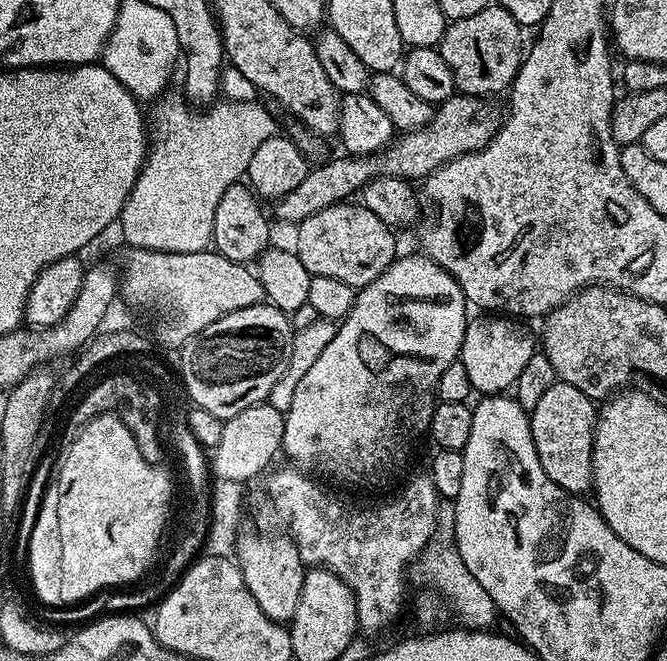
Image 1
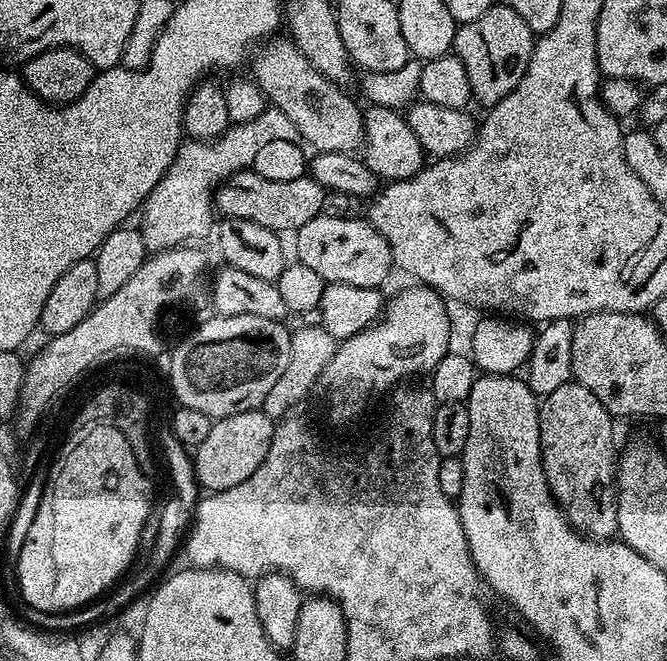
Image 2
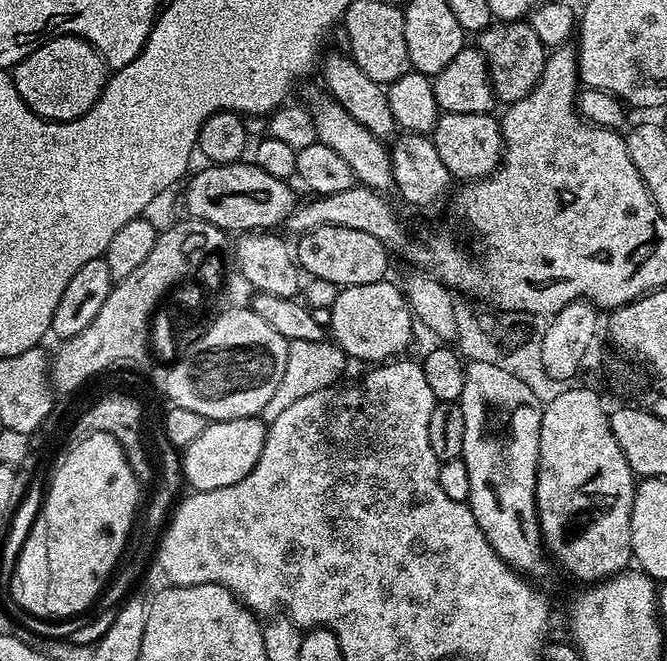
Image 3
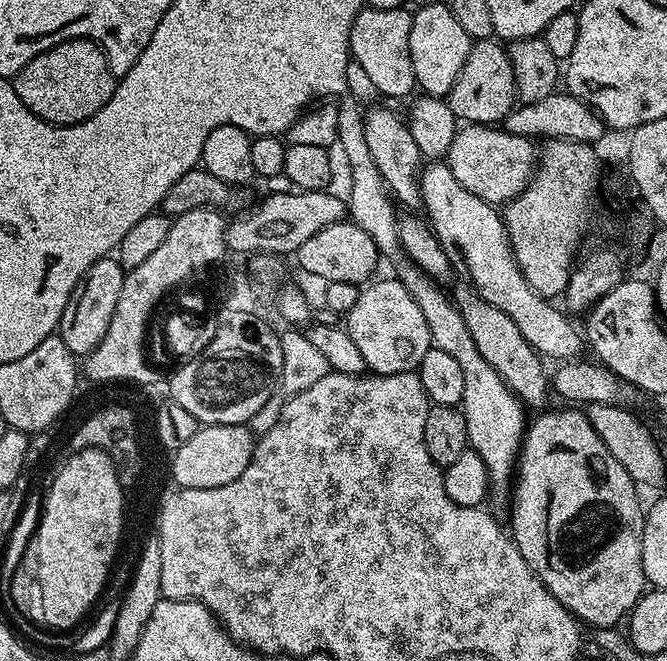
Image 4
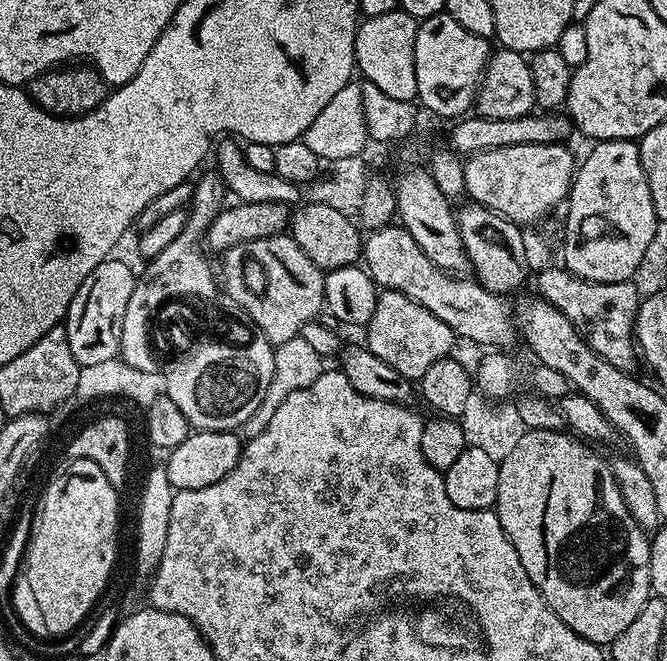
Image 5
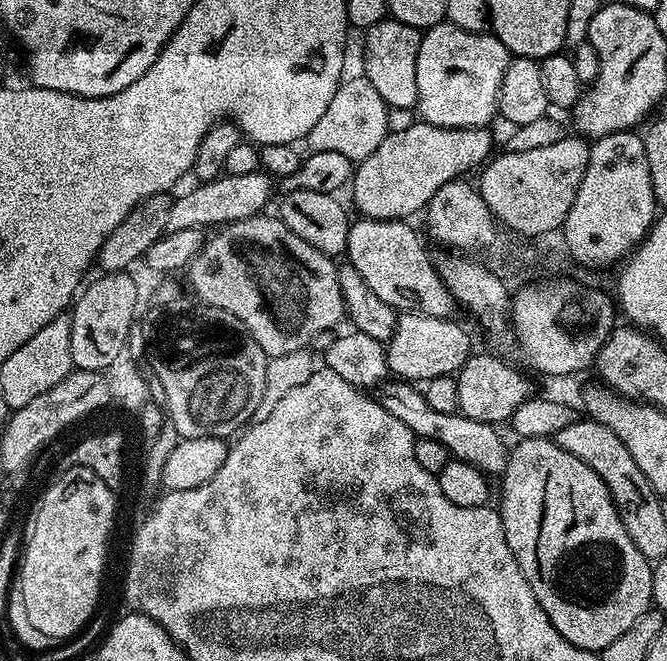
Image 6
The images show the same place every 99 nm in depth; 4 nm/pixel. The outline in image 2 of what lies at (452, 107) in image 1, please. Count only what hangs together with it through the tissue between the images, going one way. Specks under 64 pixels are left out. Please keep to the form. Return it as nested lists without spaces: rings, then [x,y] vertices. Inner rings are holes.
[[[245,170],[235,172],[216,189],[214,208],[221,217],[229,220],[249,220],[277,234],[294,234],[306,226],[310,218],[325,211],[324,196],[326,189],[310,174],[290,178],[290,182],[270,182],[270,178],[262,178],[262,174]]]

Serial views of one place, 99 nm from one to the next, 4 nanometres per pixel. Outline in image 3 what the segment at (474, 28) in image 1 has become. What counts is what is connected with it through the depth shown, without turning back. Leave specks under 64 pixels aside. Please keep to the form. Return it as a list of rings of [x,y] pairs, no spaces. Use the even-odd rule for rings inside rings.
[[[524,20],[493,22],[485,32],[479,33],[478,47],[486,58],[488,73],[492,79],[492,90],[501,105],[507,106],[526,98],[530,90],[542,78],[546,49],[538,42],[538,34]]]

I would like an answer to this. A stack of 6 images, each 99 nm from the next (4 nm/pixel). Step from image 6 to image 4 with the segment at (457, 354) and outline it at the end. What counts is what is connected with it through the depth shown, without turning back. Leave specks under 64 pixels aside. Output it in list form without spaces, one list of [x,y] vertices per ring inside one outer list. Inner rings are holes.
[[[376,278],[367,286],[361,287],[358,302],[354,302],[352,309],[346,313],[346,327],[350,338],[354,338],[354,343],[362,354],[365,369],[377,376],[416,372],[426,352],[434,347],[430,326],[426,324],[426,317],[418,308],[418,302],[410,298],[410,290],[406,290],[406,286],[402,286],[402,282],[395,278],[389,280]]]

